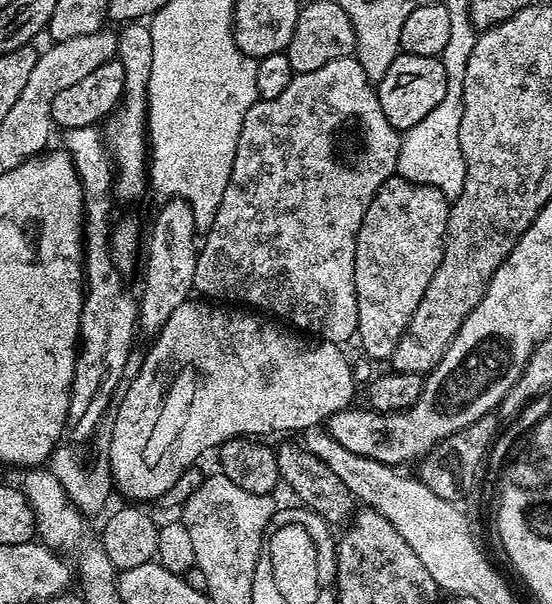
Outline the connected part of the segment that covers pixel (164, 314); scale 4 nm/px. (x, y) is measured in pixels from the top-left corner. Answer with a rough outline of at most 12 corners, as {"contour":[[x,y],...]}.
{"contour":[[167,198],[145,242],[137,328],[189,299],[199,254],[189,202]]}

